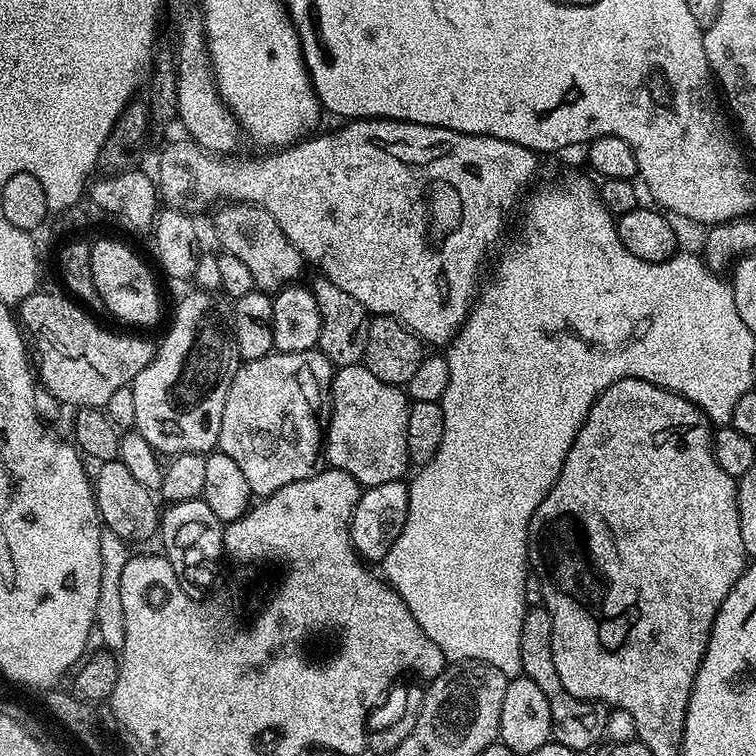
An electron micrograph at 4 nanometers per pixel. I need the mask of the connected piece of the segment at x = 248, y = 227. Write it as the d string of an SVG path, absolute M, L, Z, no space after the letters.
M228 202L217 207L215 212L216 240L221 244L219 247L234 254L234 258L249 267L257 289L274 292L300 278L302 268L306 266L303 256L264 208Z

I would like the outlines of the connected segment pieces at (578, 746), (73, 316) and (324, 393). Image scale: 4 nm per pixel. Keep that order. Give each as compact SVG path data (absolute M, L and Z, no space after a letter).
M529 607L524 613L522 622L522 643L518 645L518 650L522 650L522 673L530 678L530 682L534 682L542 689L542 694L546 694L546 702L550 702L552 740L574 750L577 754L584 754L587 748L595 749L605 739L603 736L608 728L610 708L599 700L574 698L574 694L570 694L570 690L562 686L562 678L558 678L558 669L554 666L553 638L554 622L550 622L547 608Z
M43 290L31 292L18 305L18 323L30 337L30 348L34 353L34 368L38 373L43 391L45 388L54 399L61 400L64 404L72 404L73 409L103 409L116 390L131 385L132 380L138 378L138 374L142 374L146 366L150 366L150 362L156 357L157 345L143 340L140 336L119 336L118 333L111 332L100 324L95 325L87 316L89 313L75 299L64 296L59 296L56 292L43 292Z
M319 350L310 352L277 352L257 360L241 363L222 410L222 430L219 451L231 458L242 470L246 482L250 482L253 497L263 498L274 494L290 482L302 482L321 471L322 449L326 439L320 411L325 411L332 394L334 366Z

